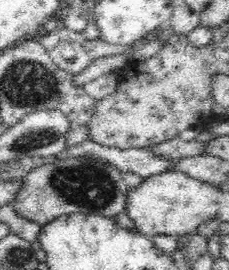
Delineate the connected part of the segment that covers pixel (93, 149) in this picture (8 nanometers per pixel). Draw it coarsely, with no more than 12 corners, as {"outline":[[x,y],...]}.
{"outline":[[92,139],[65,148],[56,160],[94,157],[143,178],[175,162],[149,147],[119,149]]}

